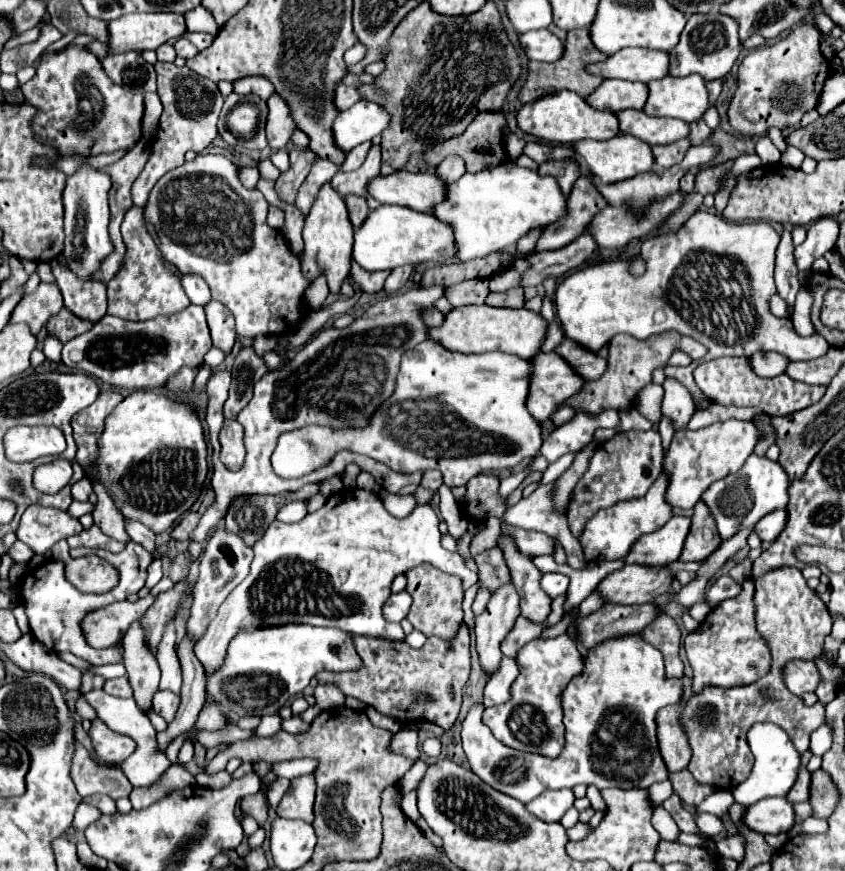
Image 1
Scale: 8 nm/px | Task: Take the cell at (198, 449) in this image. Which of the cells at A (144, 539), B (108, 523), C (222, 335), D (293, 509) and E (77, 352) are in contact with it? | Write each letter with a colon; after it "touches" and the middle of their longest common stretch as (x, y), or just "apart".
A: touches (142, 523)
B: touches (110, 497)
C: apart
D: apart
E: touches (139, 389)

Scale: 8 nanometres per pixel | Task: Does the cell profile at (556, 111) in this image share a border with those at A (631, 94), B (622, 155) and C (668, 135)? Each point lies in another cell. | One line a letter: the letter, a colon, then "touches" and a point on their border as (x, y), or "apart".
A: touches (598, 109)
B: touches (595, 139)
C: touches (618, 122)

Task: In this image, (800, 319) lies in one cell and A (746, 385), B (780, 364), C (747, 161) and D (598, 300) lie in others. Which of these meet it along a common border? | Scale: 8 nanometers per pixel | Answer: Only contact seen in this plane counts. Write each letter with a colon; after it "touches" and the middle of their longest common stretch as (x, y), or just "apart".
A: apart
B: apart
C: apart
D: touches (797, 331)

